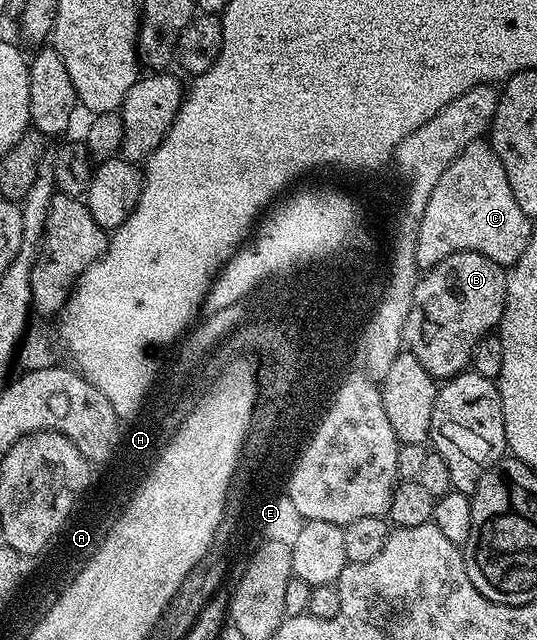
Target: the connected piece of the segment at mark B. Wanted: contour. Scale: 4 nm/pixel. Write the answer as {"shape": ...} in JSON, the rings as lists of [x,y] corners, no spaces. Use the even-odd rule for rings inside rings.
{"shape":[[[454,252],[448,258],[441,260],[435,268],[429,269],[425,273],[428,278],[440,278],[442,290],[436,290],[434,300],[430,302],[430,310],[434,310],[436,316],[446,316],[450,322],[438,322],[438,324],[450,324],[458,326],[454,332],[450,332],[448,338],[454,340],[444,340],[444,352],[434,356],[432,354],[432,366],[424,366],[428,374],[435,378],[449,378],[467,371],[470,359],[468,359],[468,344],[466,338],[472,338],[478,332],[493,333],[497,329],[498,323],[502,320],[504,306],[506,305],[506,278],[508,272],[505,267],[492,258],[488,258],[479,252]]]}

